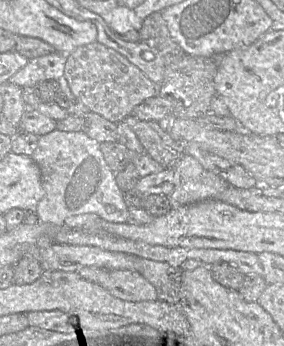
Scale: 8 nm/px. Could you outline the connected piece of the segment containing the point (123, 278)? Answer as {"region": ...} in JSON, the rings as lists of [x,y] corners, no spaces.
{"region":[[[135,270],[106,271],[106,279],[100,285],[126,301],[138,302],[158,298],[155,287]]]}

